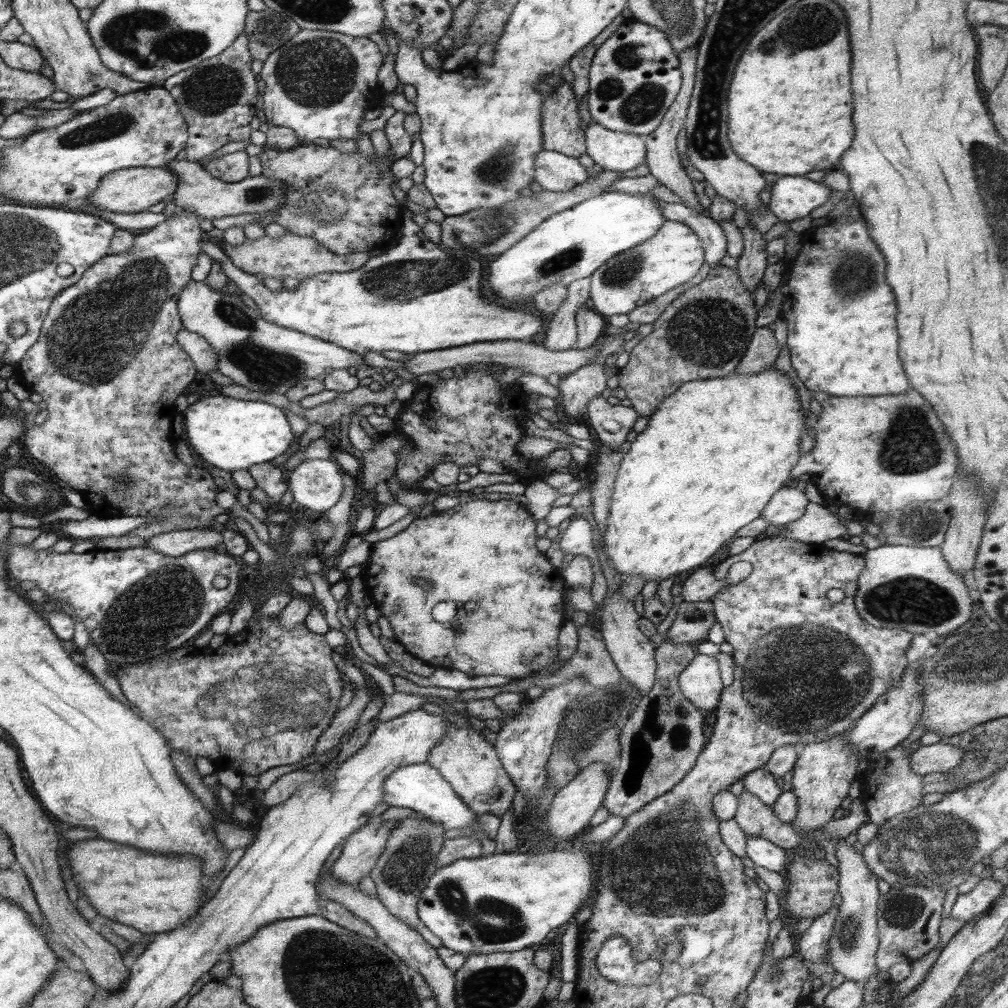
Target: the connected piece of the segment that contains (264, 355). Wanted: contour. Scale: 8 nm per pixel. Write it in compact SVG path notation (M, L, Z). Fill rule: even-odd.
M187 282L179 292L177 310L185 330L197 332L209 346L213 346L213 352L219 356L219 374L251 392L285 394L289 386L295 382L299 384L305 378L323 378L327 370L353 372L353 366L361 366L357 354L303 332L271 324L263 320L259 312L247 308L241 298L227 294L227 290L215 292L203 282Z

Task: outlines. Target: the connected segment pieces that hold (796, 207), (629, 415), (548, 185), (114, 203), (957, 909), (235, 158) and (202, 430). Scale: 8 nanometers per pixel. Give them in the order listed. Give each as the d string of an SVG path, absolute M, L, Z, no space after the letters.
M781 176L771 186L771 198L769 198L769 210L781 220L797 220L803 216L809 216L811 210L817 206L823 206L829 198L833 188L829 188L823 182L813 182L807 178L793 178L793 176Z
M603 396L587 402L587 428L593 438L597 438L605 448L617 452L617 448L627 442L625 436L633 432L633 424L641 418L633 408L609 406Z
M541 150L535 154L533 174L535 174L535 182L549 192L571 190L573 186L589 180L587 168L583 168L575 158L551 150Z
M131 168L119 170L107 178L103 178L99 190L89 198L95 208L103 208L109 212L145 212L149 206L157 202L167 202L179 188L179 176L169 168Z
M987 876L987 878L979 880L979 884L971 892L957 896L957 900L951 908L951 916L959 922L973 920L977 914L991 910L993 902L997 898L1001 898L1003 890L1005 890L1003 884L993 880L993 876Z
M231 152L231 154L225 154L225 156L211 160L205 166L205 170L211 176L215 176L227 184L237 184L237 182L249 178L247 164L249 164L249 156L245 152Z
M227 396L199 398L187 406L183 416L183 434L197 458L203 458L209 466L221 468L225 476L231 470L247 470L249 466L261 466L283 454L291 444L291 430L285 414L265 402L247 402Z

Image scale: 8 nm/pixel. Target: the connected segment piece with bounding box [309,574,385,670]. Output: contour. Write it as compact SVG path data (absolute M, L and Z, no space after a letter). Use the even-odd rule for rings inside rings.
M309 574L309 582L313 584L313 596L315 596L315 598L323 604L323 608L325 608L325 620L327 620L329 630L337 630L337 632L341 632L341 634L347 638L349 648L353 650L353 656L355 656L355 658L359 658L359 660L363 660L365 664L373 664L373 666L377 666L377 668L383 670L385 664L379 664L377 660L373 660L371 656L367 656L367 654L363 652L363 648L359 646L355 628L353 628L353 626L343 626L343 624L339 622L339 618L337 618L337 602L335 602L335 598L333 598L331 592L329 592L329 586L331 586L331 584L323 582L319 574Z

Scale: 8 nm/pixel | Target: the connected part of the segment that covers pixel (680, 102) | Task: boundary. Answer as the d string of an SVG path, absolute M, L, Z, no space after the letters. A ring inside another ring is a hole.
M695 48L685 50L685 52L681 52L677 58L679 58L679 70L681 70L681 90L679 90L679 94L675 96L675 100L673 100L673 104L669 106L669 110L665 112L661 124L659 124L649 136L643 138L643 140L645 140L645 150L647 150L647 154L645 154L645 164L647 164L647 168L649 168L649 176L657 178L657 182L659 182L661 186L669 188L675 196L679 196L681 204L685 204L687 208L693 208L697 214L703 216L703 214L707 214L707 212L705 212L707 208L703 208L703 206L699 204L699 198L697 198L697 194L695 194L695 190L693 190L693 186L691 186L691 178L687 178L687 174L683 172L685 162L679 158L679 154L677 154L677 144L675 144L675 140L677 140L675 136L677 136L677 132L681 130L681 126L685 124L687 110L689 110L689 100L691 100L693 86L695 86L697 50L695 50Z

